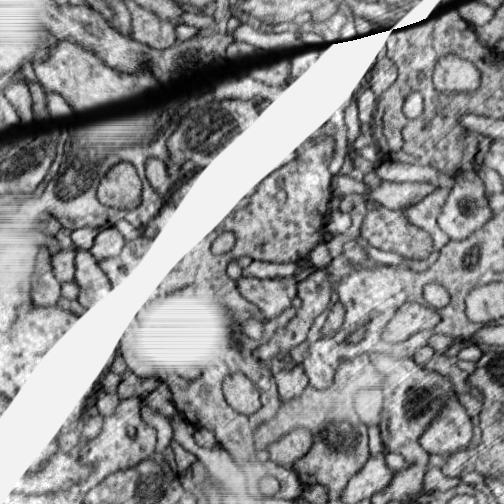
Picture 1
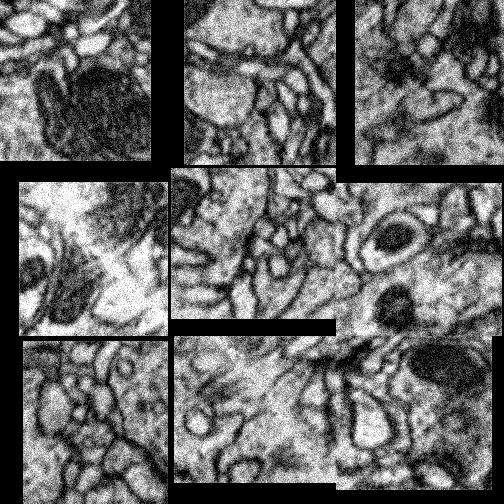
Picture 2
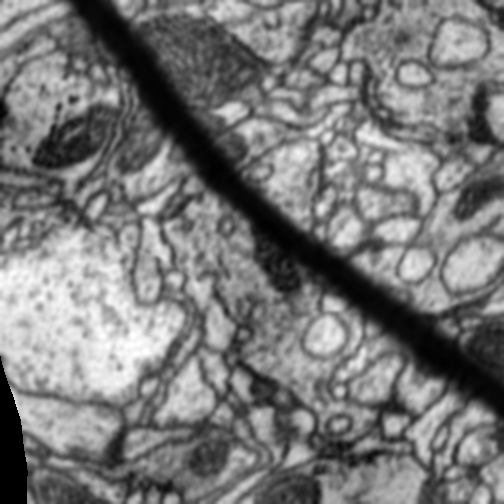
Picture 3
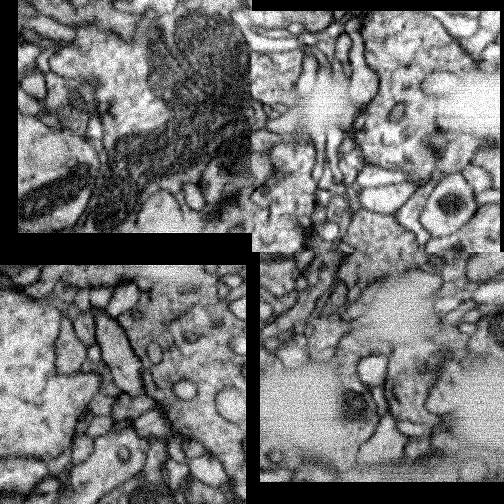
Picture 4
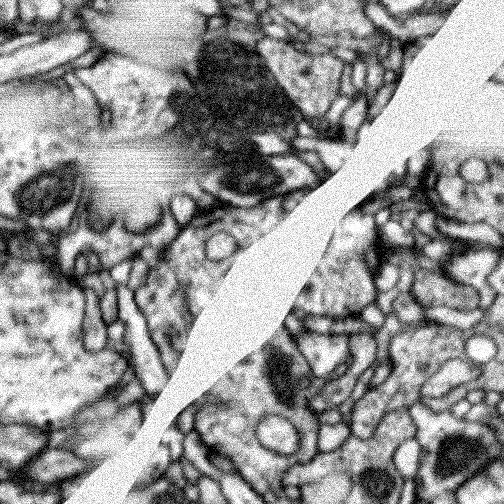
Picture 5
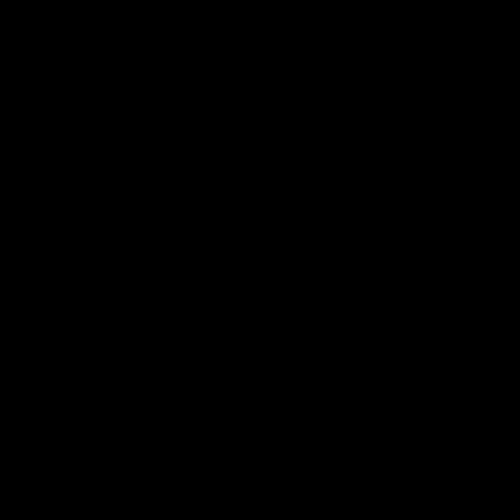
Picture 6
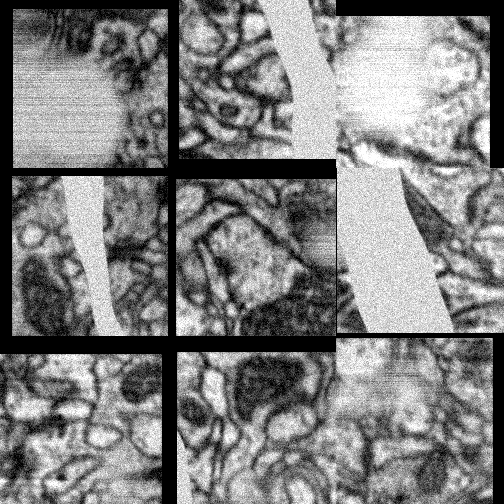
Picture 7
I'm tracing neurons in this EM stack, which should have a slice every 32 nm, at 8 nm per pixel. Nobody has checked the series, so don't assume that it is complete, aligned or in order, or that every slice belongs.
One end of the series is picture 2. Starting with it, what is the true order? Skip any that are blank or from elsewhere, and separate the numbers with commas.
2, 4, 1, 5, 3, 7

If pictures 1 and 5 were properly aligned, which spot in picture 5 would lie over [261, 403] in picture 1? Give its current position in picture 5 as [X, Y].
[297, 446]

